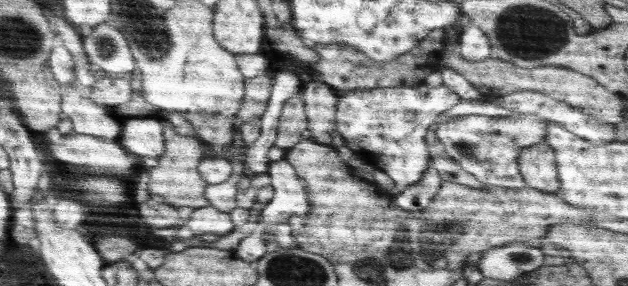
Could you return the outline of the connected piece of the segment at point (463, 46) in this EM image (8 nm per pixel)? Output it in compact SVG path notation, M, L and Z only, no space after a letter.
M468 23L459 28L457 49L465 61L480 61L490 58L490 44L488 36L480 27Z

